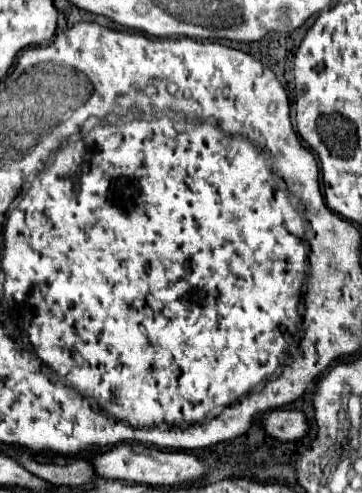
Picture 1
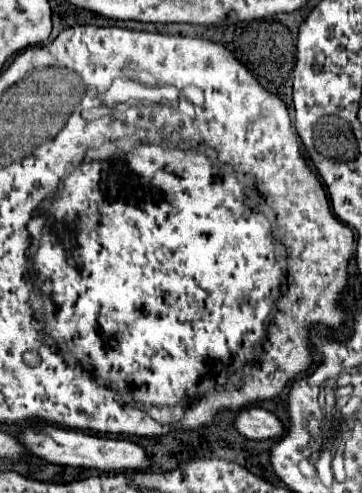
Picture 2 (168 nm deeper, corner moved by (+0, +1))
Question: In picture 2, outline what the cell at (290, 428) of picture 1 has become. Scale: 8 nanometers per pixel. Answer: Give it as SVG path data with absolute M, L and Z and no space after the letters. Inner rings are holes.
M247 407L247 409L241 409L237 415L235 415L235 421L233 421L233 427L247 439L255 439L255 441L261 441L261 439L277 439L281 437L283 433L283 425L281 421L261 409L261 407Z

